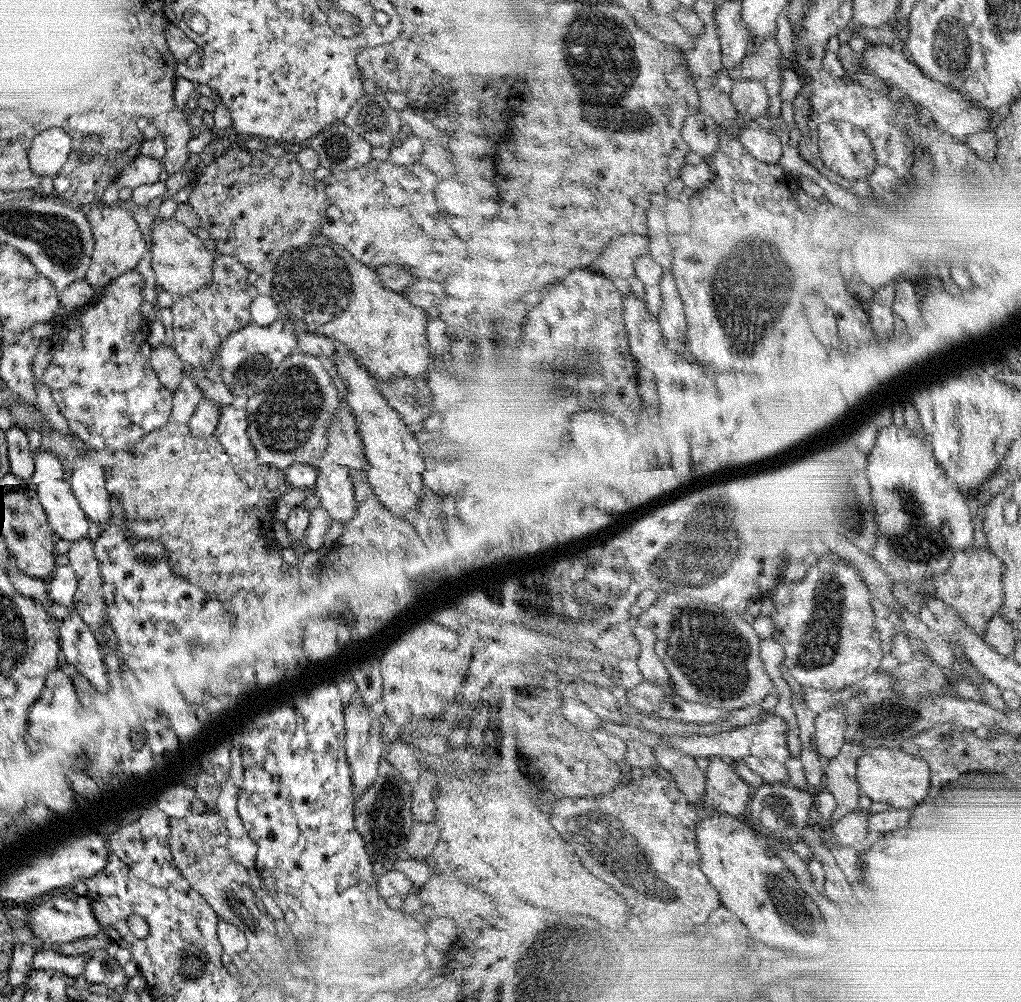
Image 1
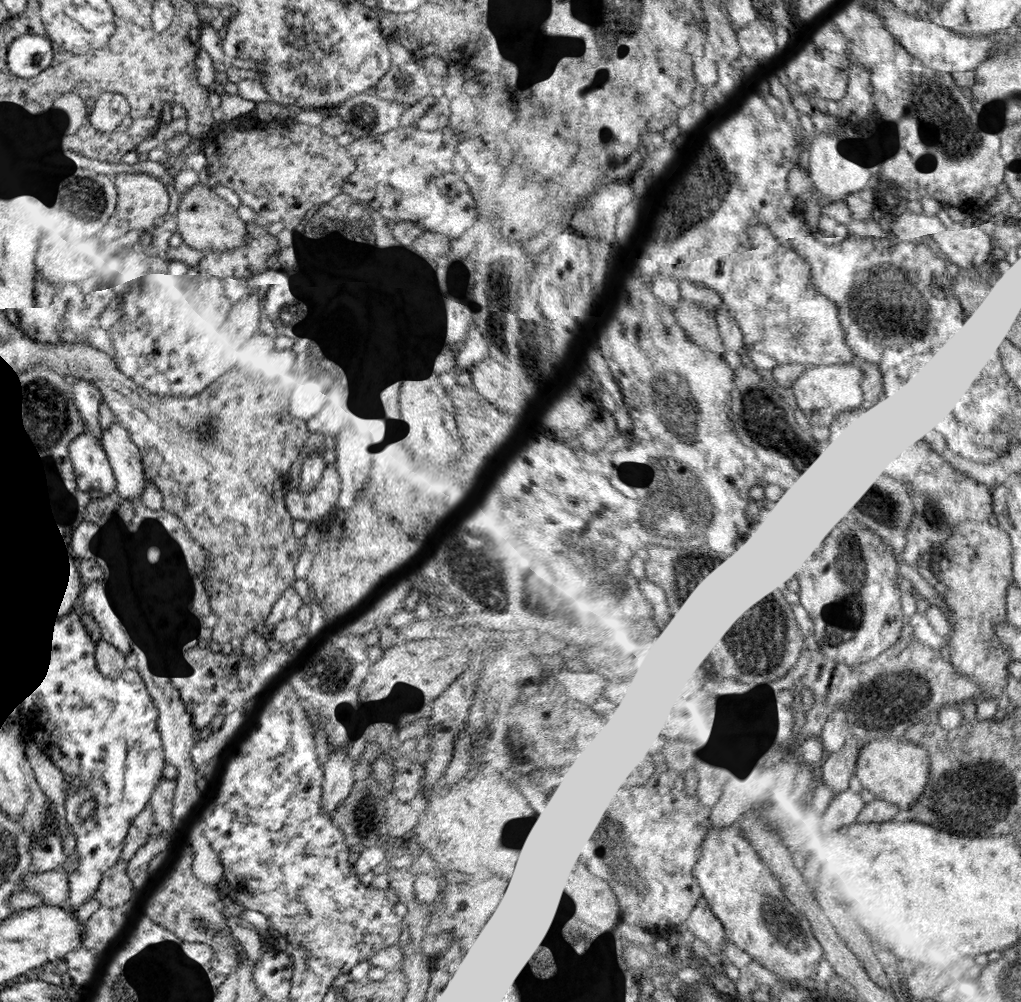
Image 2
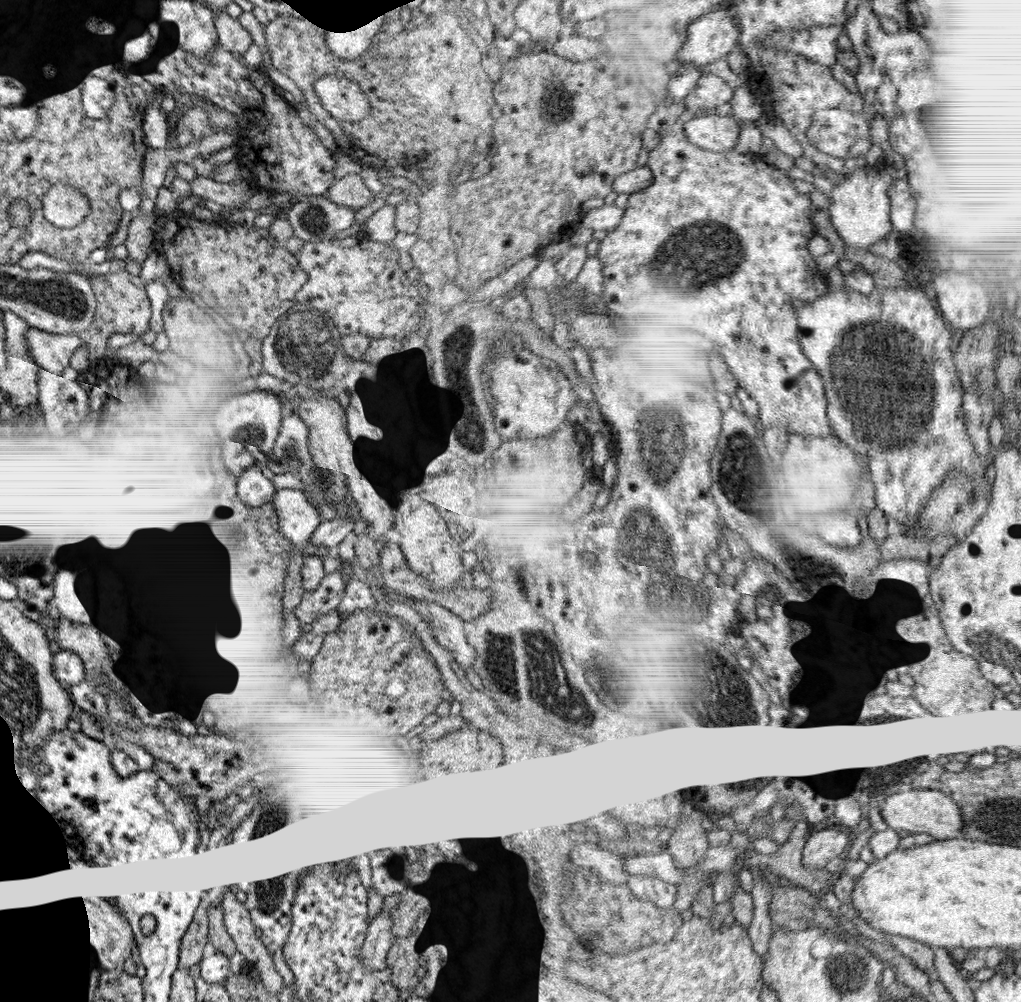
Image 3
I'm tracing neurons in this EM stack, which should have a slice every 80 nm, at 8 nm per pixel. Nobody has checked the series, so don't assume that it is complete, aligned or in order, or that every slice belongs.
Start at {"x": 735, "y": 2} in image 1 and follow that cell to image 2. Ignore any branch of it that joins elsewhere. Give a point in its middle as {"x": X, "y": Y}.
{"x": 743, "y": 9}

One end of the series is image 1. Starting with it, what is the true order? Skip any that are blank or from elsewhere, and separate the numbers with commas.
1, 2, 3

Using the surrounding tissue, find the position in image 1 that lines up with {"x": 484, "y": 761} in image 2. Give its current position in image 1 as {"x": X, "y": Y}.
{"x": 500, "y": 780}

